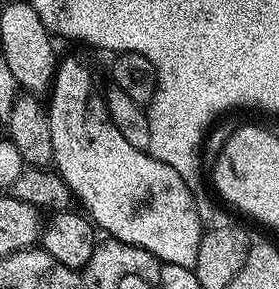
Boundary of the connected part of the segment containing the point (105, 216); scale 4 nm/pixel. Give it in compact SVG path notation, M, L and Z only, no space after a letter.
M66 58L57 63L54 71L54 81L48 91L48 109L46 111L50 132L52 134L52 148L54 149L53 165L56 167L56 173L66 182L66 187L70 190L71 195L75 199L82 201L81 209L85 211L91 222L99 231L102 230L103 235L109 236L113 241L123 242L124 244L132 244L144 248L148 252L152 252L159 263L171 262L172 264L180 264L193 268L197 260L197 249L200 248L200 242L204 233L204 225L202 226L202 218L198 215L198 206L194 203L196 198L195 191L188 188L188 184L180 176L180 172L168 168L168 164L164 164L160 160L156 160L145 150L137 150L132 148L132 144L128 144L128 140L124 140L124 136L120 132L120 128L116 128L114 123L110 121L110 107L107 99L102 98L102 94L98 91L98 86L94 83L94 74L90 71L90 66L86 62L81 62L78 58Z

